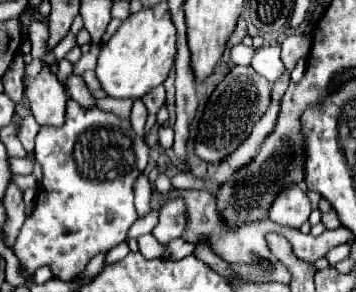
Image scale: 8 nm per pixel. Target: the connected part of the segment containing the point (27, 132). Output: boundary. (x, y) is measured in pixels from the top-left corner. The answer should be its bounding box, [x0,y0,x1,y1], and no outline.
[16,108,40,152]

